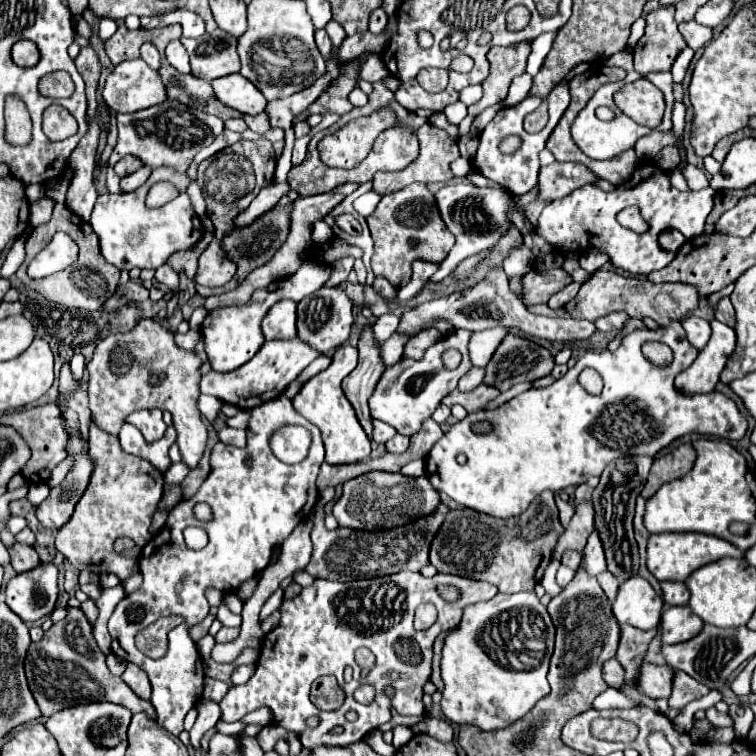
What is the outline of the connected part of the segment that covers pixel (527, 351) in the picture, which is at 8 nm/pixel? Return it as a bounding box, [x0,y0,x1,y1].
[484,334,554,392]

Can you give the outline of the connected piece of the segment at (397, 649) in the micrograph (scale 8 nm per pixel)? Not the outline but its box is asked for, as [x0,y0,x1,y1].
[220,572,498,750]

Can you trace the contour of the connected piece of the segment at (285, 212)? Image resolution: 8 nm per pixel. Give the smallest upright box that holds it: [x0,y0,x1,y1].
[196,206,292,298]

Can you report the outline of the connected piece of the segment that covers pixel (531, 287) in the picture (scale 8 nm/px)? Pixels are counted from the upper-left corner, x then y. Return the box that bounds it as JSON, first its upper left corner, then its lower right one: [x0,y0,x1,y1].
[522,268,570,304]

